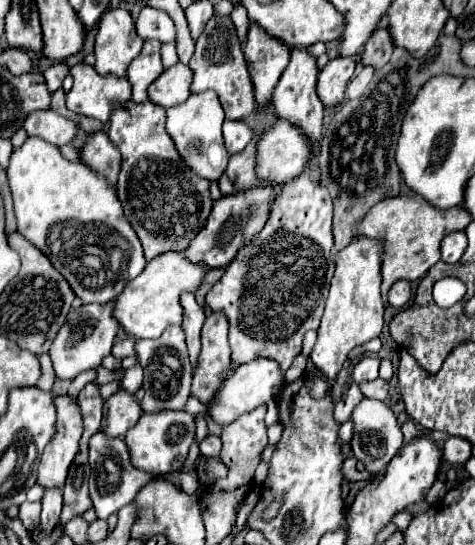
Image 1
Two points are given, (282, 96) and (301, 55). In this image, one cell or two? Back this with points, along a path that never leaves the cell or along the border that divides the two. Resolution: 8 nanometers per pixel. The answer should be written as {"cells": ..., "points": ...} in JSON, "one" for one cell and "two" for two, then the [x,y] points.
{"cells":"one","points":[[280,94],[292,69]]}

